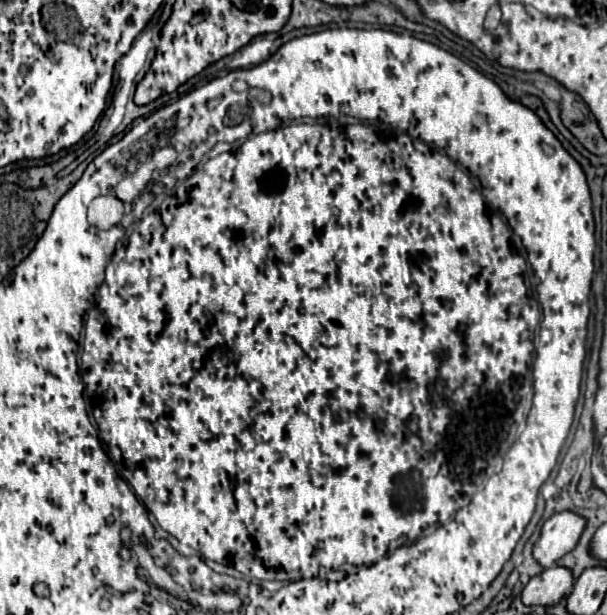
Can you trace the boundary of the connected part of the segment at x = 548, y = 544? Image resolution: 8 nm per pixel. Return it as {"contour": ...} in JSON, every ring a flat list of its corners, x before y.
{"contour":[[559,512,551,516,543,528,541,536,533,544,533,558,543,566,551,568,561,556,571,552,583,532,583,518,573,512]]}

